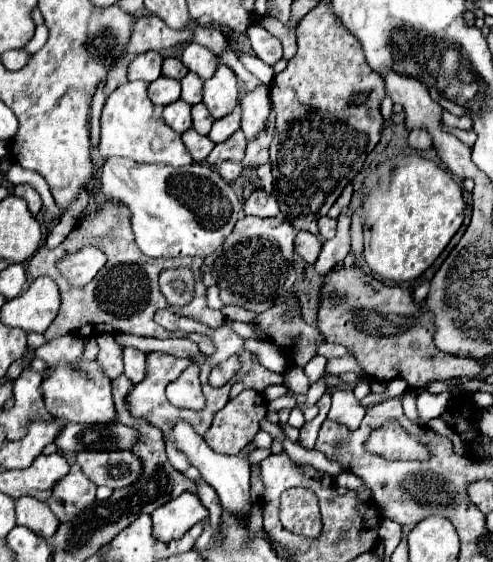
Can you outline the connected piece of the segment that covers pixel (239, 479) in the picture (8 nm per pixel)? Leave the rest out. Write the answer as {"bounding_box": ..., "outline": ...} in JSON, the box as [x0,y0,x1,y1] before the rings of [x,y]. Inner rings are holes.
{"bounding_box":[170,419,256,513],"outline":[[[178,419],[170,431],[170,443],[188,457],[190,465],[194,465],[202,479],[212,485],[222,501],[222,507],[232,511],[232,513],[244,513],[244,511],[250,511],[250,463],[248,463],[248,453],[256,449],[254,443],[248,443],[238,455],[218,455],[214,453],[208,443],[184,421],[184,419]]]}

